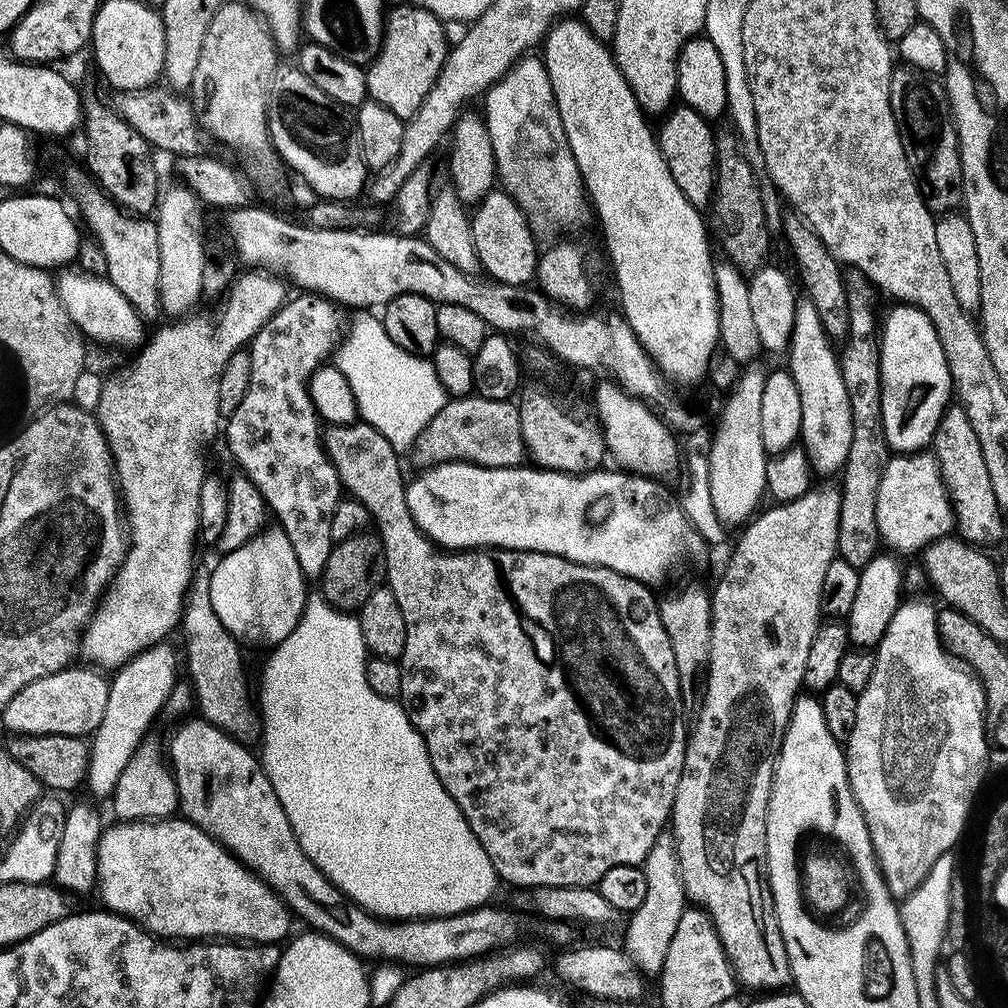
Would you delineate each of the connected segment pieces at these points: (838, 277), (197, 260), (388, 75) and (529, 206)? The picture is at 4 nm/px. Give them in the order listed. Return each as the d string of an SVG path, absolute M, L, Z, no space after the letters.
M795 214L783 217L782 229L784 236L792 250L792 256L796 259L796 268L800 271L800 278L804 282L804 294L809 302L818 310L818 318L826 330L829 340L840 342L847 337L850 326L850 310L848 309L848 286L845 273L842 271L840 261L834 259L830 250L804 220Z
M176 182L176 185L174 185L173 188L165 187L160 193L158 211L154 216L154 223L156 225L156 229L158 230L158 254L160 255L160 261L162 262L162 270L160 271L160 304L163 311L165 313L169 312L169 314L172 315L169 317L172 318L180 318L185 314L191 313L193 309L195 309L192 307L194 307L199 300L202 300L202 266L204 265L204 261L206 259L206 253L204 253L204 216L200 213L200 208L202 209L202 201L200 197L197 196L196 193L183 182Z
M410 2L387 13L384 21L384 44L371 64L367 65L368 95L386 110L407 122L422 106L426 94L436 85L438 74L448 57L450 39L444 33L445 21L430 10Z
M528 54L523 58L516 61L511 70L507 72L500 80L497 80L482 97L482 115L485 120L488 121L488 133L490 134L490 142L494 146L494 158L496 159L496 174L499 183L502 185L503 191L508 195L513 196L524 209L525 213L533 221L545 220L548 224L557 224L560 228L576 228L583 222L587 216L590 216L590 201L584 190L584 179L580 177L580 171L578 166L574 162L574 154L570 150L570 142L566 142L566 134L562 130L562 118L558 114L558 106L556 105L556 99L554 98L554 90L550 86L550 74L546 70L543 59L536 54Z

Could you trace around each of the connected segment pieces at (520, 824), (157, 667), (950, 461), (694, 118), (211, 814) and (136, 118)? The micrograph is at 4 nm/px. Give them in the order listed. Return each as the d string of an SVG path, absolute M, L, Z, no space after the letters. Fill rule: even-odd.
M363 422L333 424L323 433L323 438L324 449L327 450L328 457L338 474L341 489L351 499L362 502L362 506L366 506L366 510L372 515L375 531L378 533L384 547L386 586L392 591L394 598L398 598L398 607L402 609L402 619L406 621L406 650L400 655L398 661L402 670L402 690L398 697L398 703L403 708L405 714L408 715L408 720L411 724L419 730L426 750L430 754L430 766L434 766L434 774L440 779L442 786L446 786L446 790L450 794L450 798L454 798L458 810L462 810L470 830L474 830L474 838L478 838L482 850L486 850L486 858L490 858L497 877L503 883L505 880L506 883L513 884L511 887L516 890L531 890L534 888L545 888L546 886L562 886L563 888L566 886L582 886L583 888L591 888L599 885L602 874L606 874L606 870L614 870L614 866L643 865L646 854L650 854L650 850L654 847L654 842L665 831L672 815L674 798L678 794L678 782L682 778L682 770L684 769L684 749L686 747L686 724L684 728L686 709L684 699L680 693L678 666L674 666L674 650L670 650L670 638L666 638L666 626L662 626L657 597L652 597L653 589L649 585L641 584L640 581L618 574L609 568L595 568L589 564L575 564L573 560L567 560L561 556L551 556L545 552L514 552L506 548L437 550L432 541L421 532L420 527L414 522L414 514L410 514L410 506L406 502L406 494L408 493L406 475L404 476L403 470L400 469L401 453L397 452L394 446L390 446L390 442L386 442L386 438L382 438L382 434L378 434L378 430L374 430L374 426Z
M161 642L147 648L145 652L139 652L134 659L115 669L111 677L106 714L102 714L102 722L90 737L91 756L88 760L86 788L97 796L97 801L107 801L111 797L114 786L118 786L122 770L126 770L126 762L130 762L137 748L145 743L147 736L144 735L147 734L152 719L160 711L165 711L168 696L178 683L176 656L166 645L167 643Z
M959 402L953 403L942 414L938 430L932 436L930 451L940 467L942 482L956 515L955 531L959 537L977 546L998 543L1004 536L1005 513L998 506L998 498L994 498L990 474L982 458L982 445L974 434L974 426L970 426L970 418L966 418L966 410Z
M685 104L673 107L663 120L657 131L657 144L666 159L667 169L686 200L696 208L705 209L711 203L715 189L715 131L712 132L707 117Z
M195 718L196 720L188 720L185 724L180 724L172 732L172 737L168 740L168 752L166 748L166 756L170 761L170 767L172 770L172 777L176 780L176 789L180 795L180 807L179 811L182 813L183 819L188 820L192 824L197 824L199 828L206 833L207 836L213 836L223 848L228 849L233 856L237 856L249 870L256 873L261 880L264 880L269 886L274 889L280 896L281 900L288 905L289 909L297 917L301 916L302 919L308 923L309 929L315 930L322 936L329 936L334 942L341 944L346 950L350 950L355 954L363 958L365 961L376 960L372 962L395 962L397 965L405 966L404 964L417 964L417 969L423 970L426 968L439 968L441 966L447 966L457 962L463 962L465 960L474 960L477 956L489 955L501 947L505 943L503 942L507 936L512 936L519 930L520 924L511 916L513 913L499 912L498 909L492 908L493 906L481 906L479 908L472 909L471 912L460 912L457 916L437 916L435 918L425 918L422 920L402 920L399 922L393 922L391 920L382 920L378 916L371 916L370 913L365 911L364 908L360 908L352 900L349 900L343 892L339 892L335 886L328 881L327 878L318 870L315 862L311 860L309 856L302 850L302 846L298 842L298 838L294 834L294 830L290 826L290 818L286 818L286 810L282 810L282 802L278 802L278 794L274 794L274 786L270 782L270 778L264 773L264 765L248 748L243 748L241 741L235 736L228 735L227 732L221 730L218 726L214 726L209 720L203 718Z
M153 86L141 92L117 92L111 97L110 103L116 113L153 149L173 152L173 157L195 156L201 151L200 136L202 129L198 123L198 113L183 95L177 94L167 86Z

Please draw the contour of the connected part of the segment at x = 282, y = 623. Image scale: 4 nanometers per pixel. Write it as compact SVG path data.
M265 527L250 542L246 542L238 550L223 553L219 558L221 560L217 562L216 569L210 572L208 581L210 602L214 606L214 614L222 618L222 626L226 626L226 630L230 630L234 639L245 645L248 643L275 646L282 643L292 633L294 626L298 626L304 613L304 603L310 595L309 589L304 589L306 579L294 554L294 546L290 546L290 538L286 538L283 528Z

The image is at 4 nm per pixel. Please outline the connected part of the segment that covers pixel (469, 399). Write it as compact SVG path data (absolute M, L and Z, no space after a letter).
M475 394L445 399L442 410L434 416L424 433L416 438L410 457L417 469L433 468L435 464L477 464L483 468L519 468L525 463L526 453L522 438L519 407L512 400L491 400Z

